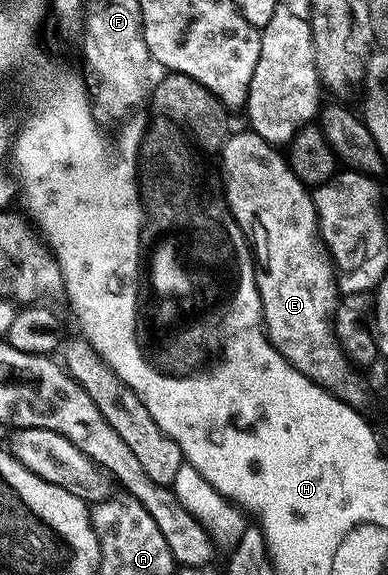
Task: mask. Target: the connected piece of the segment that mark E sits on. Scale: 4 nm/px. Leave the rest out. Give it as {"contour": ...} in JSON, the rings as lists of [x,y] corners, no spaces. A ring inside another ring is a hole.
{"contour":[[[250,131],[232,132],[223,143],[221,156],[221,176],[227,195],[227,206],[231,209],[235,222],[249,231],[249,240],[253,246],[257,266],[255,282],[263,303],[263,323],[267,337],[274,342],[286,360],[302,370],[309,380],[316,381],[322,389],[334,393],[348,405],[363,407],[370,399],[371,393],[367,390],[366,379],[351,366],[351,361],[347,358],[348,350],[335,334],[333,322],[341,294],[331,254],[319,231],[319,216],[315,210],[314,196],[309,192],[308,186],[303,185],[297,175],[293,175],[286,156],[276,146],[261,139],[261,135]]]}

